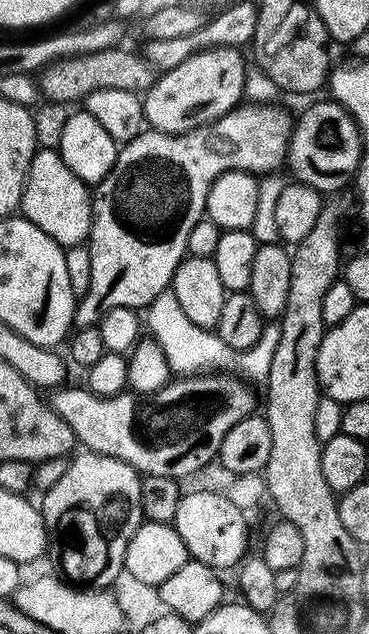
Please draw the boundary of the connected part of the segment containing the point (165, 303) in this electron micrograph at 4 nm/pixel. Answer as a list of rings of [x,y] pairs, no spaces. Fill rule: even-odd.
[[[165,292],[146,308],[146,330],[152,339],[166,352],[166,360],[170,364],[173,375],[199,375],[205,372],[235,372],[241,379],[249,383],[267,383],[270,372],[270,360],[274,356],[274,348],[278,348],[280,327],[276,324],[265,325],[258,344],[248,350],[235,350],[221,340],[219,334],[202,328],[182,312],[175,293]]]

